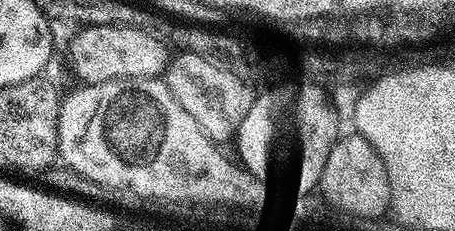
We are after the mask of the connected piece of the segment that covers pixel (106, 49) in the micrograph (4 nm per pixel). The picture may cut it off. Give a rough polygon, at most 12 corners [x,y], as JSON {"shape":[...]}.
{"shape":[[86,25],[68,45],[77,82],[160,77],[169,50],[134,27]]}

